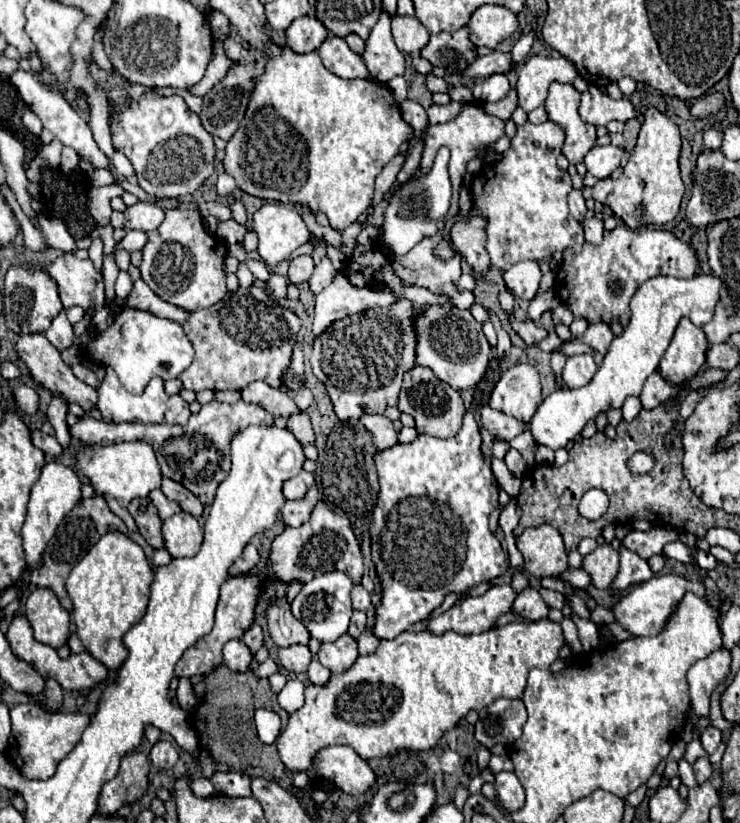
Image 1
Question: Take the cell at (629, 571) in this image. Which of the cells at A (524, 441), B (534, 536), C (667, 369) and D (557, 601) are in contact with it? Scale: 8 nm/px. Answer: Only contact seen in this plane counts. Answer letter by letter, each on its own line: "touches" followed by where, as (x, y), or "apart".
A: apart
B: apart
C: apart
D: apart

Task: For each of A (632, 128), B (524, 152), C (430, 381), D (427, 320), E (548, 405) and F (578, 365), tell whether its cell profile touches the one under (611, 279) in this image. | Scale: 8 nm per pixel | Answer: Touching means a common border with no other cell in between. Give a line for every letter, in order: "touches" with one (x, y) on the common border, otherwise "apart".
A: apart
B: touches (574, 250)
C: apart
D: apart
E: touches (648, 279)
F: apart

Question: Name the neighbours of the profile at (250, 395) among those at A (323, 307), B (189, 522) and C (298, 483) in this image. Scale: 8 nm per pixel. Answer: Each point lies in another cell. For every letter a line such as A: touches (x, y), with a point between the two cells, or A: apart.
A: apart
B: apart
C: apart

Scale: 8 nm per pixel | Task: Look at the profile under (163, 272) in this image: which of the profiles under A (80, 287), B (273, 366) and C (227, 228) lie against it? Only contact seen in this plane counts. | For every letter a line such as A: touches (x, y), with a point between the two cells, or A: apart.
A: apart
B: touches (209, 305)
C: touches (221, 238)

